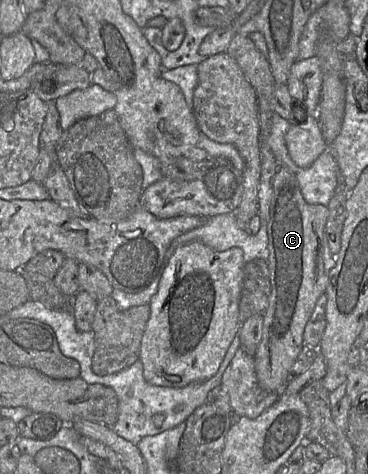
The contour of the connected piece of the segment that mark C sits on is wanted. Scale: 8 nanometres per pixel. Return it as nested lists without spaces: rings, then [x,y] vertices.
[[[279,166],[274,178],[267,226],[271,292],[264,313],[263,330],[255,354],[255,371],[261,388],[281,392],[287,385],[290,368],[304,347],[304,330],[316,302],[325,294],[328,272],[323,262],[324,235],[329,209],[308,204],[295,175]]]

